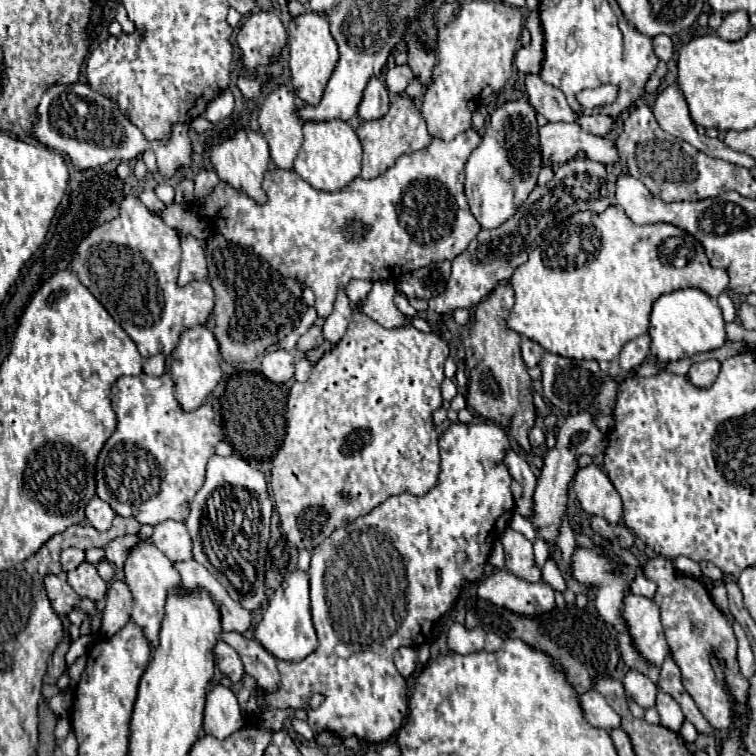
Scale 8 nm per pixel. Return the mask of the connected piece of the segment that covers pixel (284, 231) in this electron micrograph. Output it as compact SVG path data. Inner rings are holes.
M473 129L463 131L453 141L443 141L433 137L425 149L411 155L401 155L397 163L375 179L353 179L341 191L317 191L307 181L299 179L295 171L271 169L263 177L263 191L267 201L261 205L247 193L231 187L227 181L219 181L203 199L201 213L207 225L219 231L227 241L241 247L253 249L263 257L281 277L293 279L301 289L311 289L315 293L315 311L319 317L327 317L333 311L339 289L345 289L351 279L367 281L393 281L425 267L431 261L453 261L461 255L467 245L481 231L479 223L469 211L467 197L463 191L463 165L471 151L479 145L481 135ZM407 193L407 225L401 223L403 195ZM443 207L453 207L453 221L447 217Z

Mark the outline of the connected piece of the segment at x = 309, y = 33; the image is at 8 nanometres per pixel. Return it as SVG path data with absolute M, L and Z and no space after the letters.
M307 13L307 15L293 17L287 33L289 33L289 39L287 39L289 67L291 67L291 81L295 87L295 95L303 99L307 105L319 105L325 85L339 59L337 43L329 33L329 23L319 13Z

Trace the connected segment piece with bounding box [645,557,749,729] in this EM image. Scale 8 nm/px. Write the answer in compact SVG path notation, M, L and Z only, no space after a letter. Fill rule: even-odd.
M649 559L649 563L645 565L645 577L657 583L653 601L661 609L661 623L671 649L671 657L681 669L683 687L715 729L729 729L735 723L733 705L747 703L749 691L749 681L741 675L737 665L737 639L733 635L733 627L729 625L727 617L715 607L707 589L697 579L677 573L669 559ZM713 655L719 655L719 661L723 663L725 681L715 675L711 663ZM725 685L729 687L729 691L725 689Z

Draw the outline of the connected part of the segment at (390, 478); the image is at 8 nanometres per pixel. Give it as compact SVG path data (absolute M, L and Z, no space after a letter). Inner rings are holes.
M353 311L347 333L343 335L343 339L333 347L333 351L329 355L323 355L315 367L311 377L305 383L295 381L289 397L287 397L287 433L283 439L283 445L279 447L279 451L273 457L273 469L271 469L271 489L273 489L273 501L275 507L279 511L281 517L281 527L287 535L287 539L297 547L305 547L305 549L313 549L317 547L323 539L327 539L335 529L345 527L347 523L355 521L359 515L367 515L371 509L375 509L379 503L383 503L387 497L391 495L399 495L399 493L411 493L411 495L425 495L429 493L439 479L441 467L439 467L439 447L437 447L437 431L435 431L435 423L433 423L433 411L441 407L441 383L443 383L443 365L449 357L449 347L447 341L443 341L437 333L423 333L417 331L413 325L409 327L401 327L401 329L385 329L381 327L377 321L373 321L371 317Z

